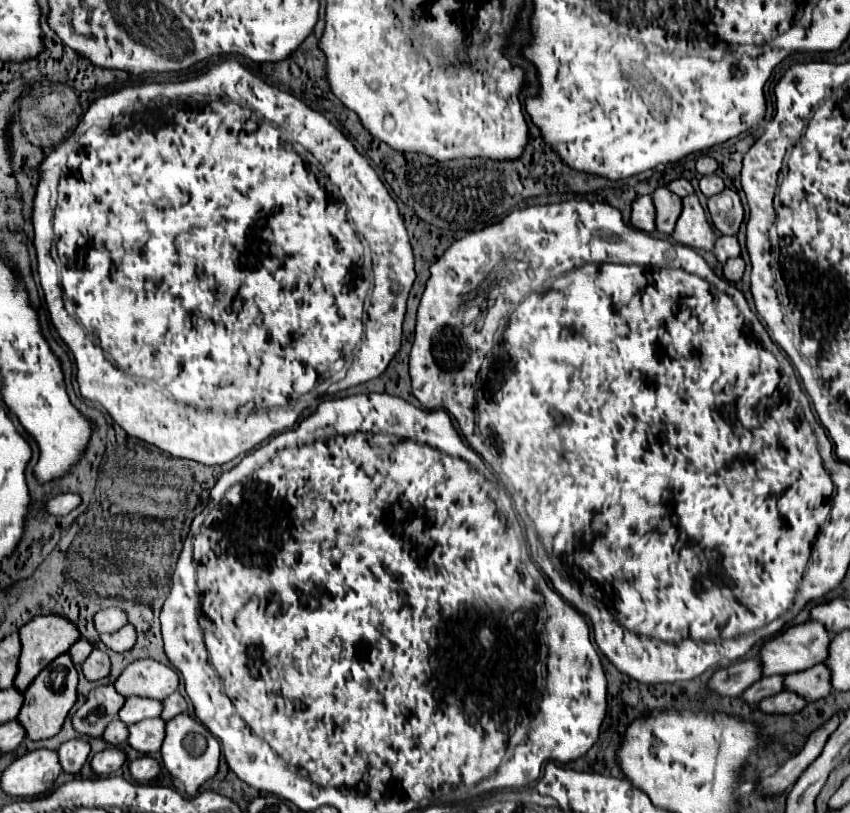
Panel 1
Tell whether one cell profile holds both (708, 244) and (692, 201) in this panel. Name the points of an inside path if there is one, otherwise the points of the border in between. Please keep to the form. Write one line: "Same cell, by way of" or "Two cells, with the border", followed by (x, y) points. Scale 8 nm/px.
Same cell, by way of (697, 210)

